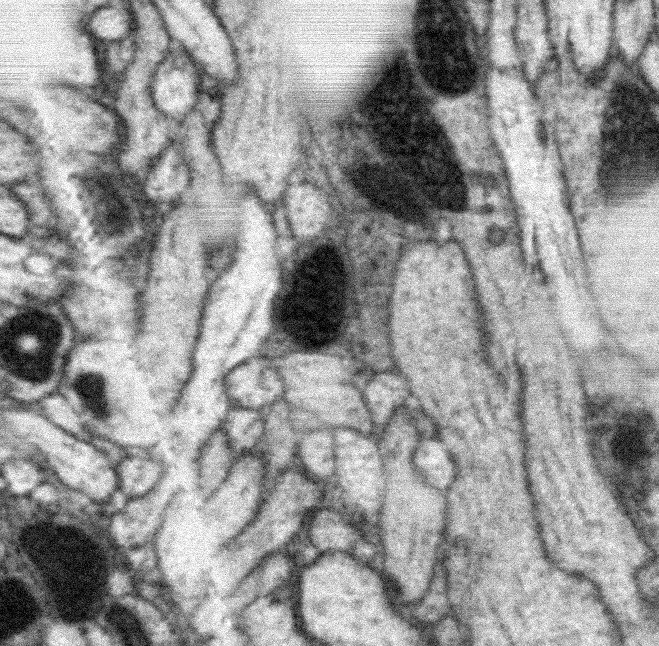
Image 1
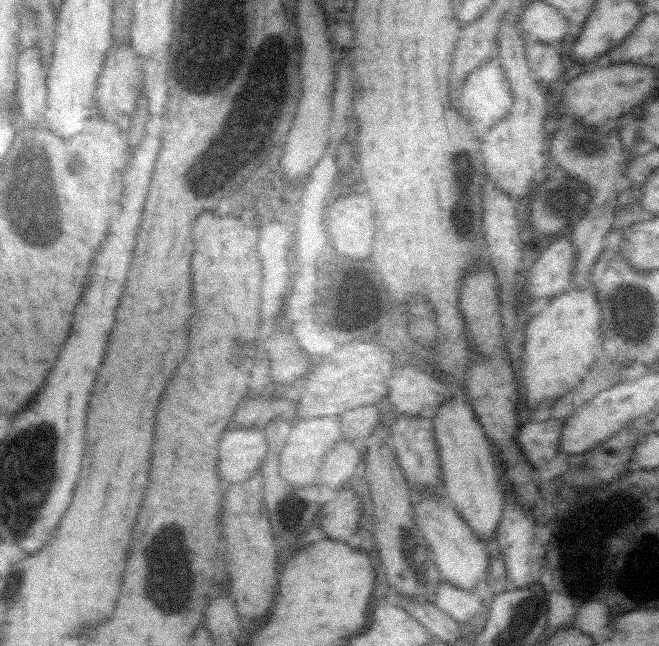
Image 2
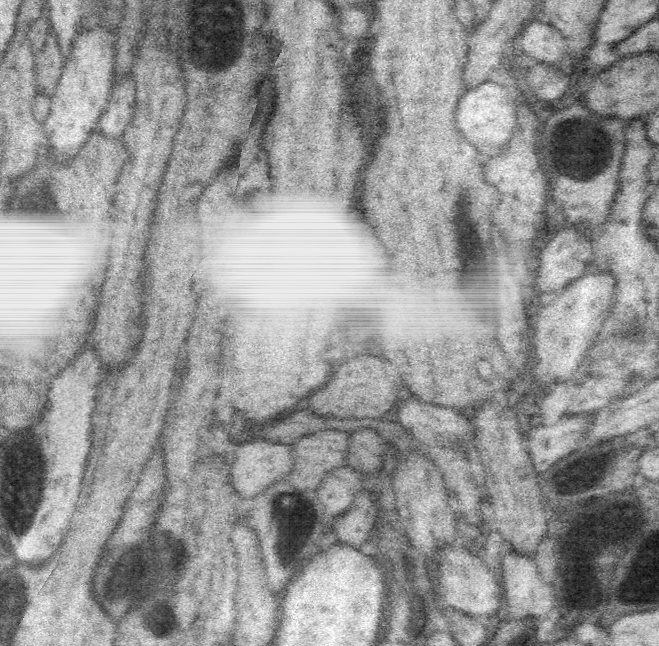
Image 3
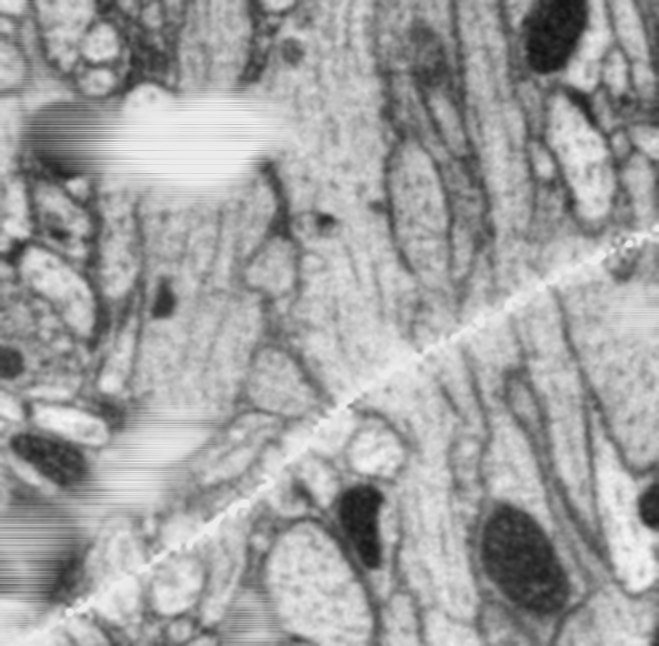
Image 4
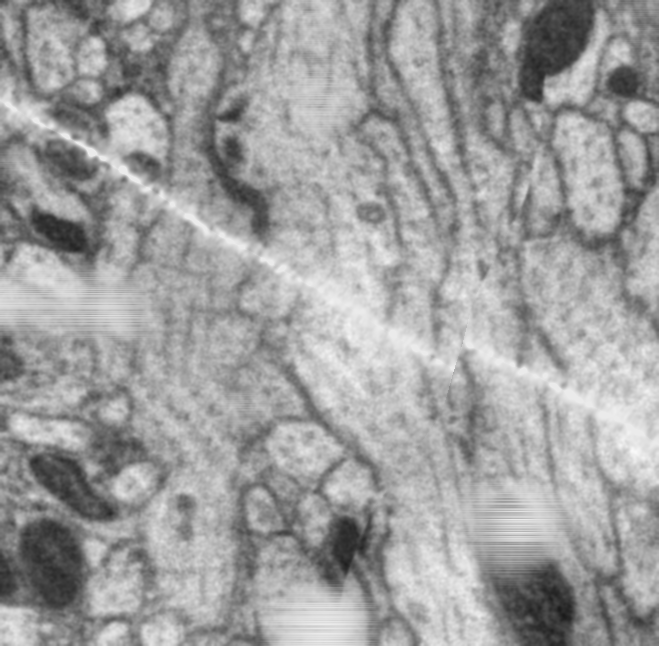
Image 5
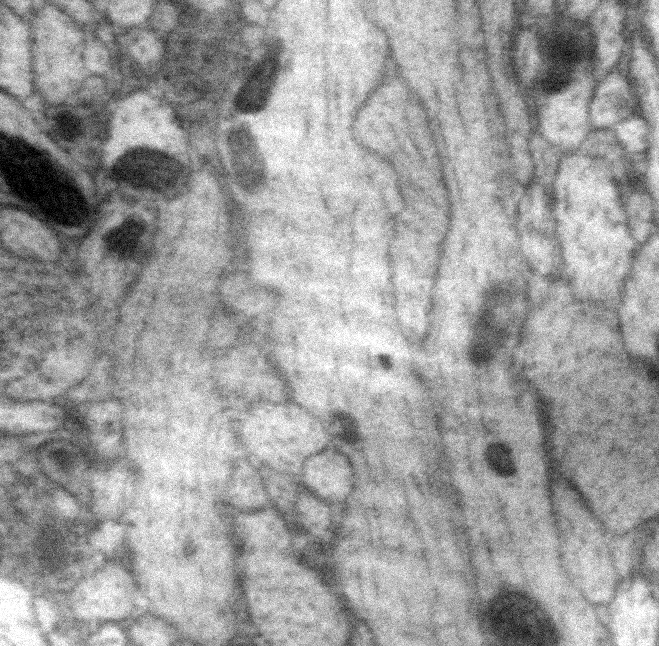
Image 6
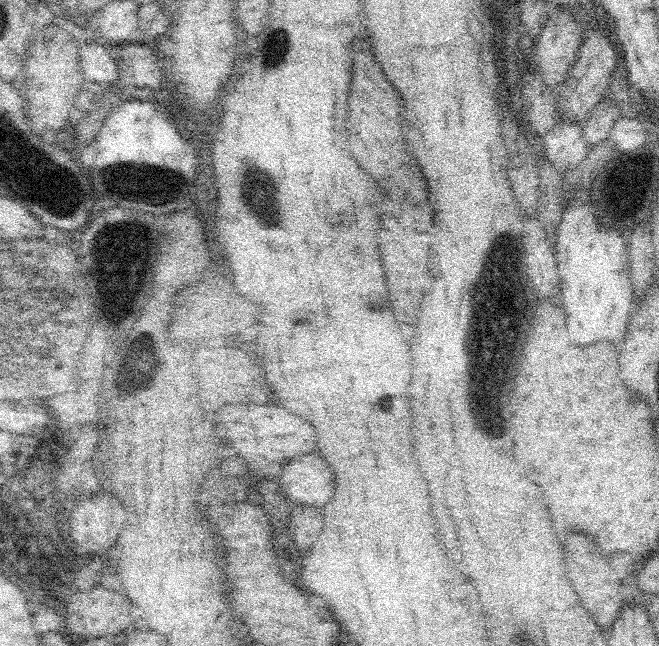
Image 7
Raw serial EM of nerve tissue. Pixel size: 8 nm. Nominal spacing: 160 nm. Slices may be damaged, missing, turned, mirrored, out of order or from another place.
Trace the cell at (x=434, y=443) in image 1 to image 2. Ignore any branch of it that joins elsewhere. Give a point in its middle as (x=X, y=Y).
(x=240, y=452)

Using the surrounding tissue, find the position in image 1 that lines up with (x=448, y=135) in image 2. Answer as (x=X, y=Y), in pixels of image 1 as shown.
(x=204, y=142)

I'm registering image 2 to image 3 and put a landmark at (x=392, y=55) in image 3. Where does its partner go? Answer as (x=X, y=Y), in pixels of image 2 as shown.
(x=397, y=43)

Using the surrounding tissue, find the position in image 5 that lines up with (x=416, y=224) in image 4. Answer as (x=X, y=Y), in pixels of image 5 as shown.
(x=411, y=229)

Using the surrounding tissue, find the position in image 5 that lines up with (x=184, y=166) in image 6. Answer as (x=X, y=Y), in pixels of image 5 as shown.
(x=170, y=178)

